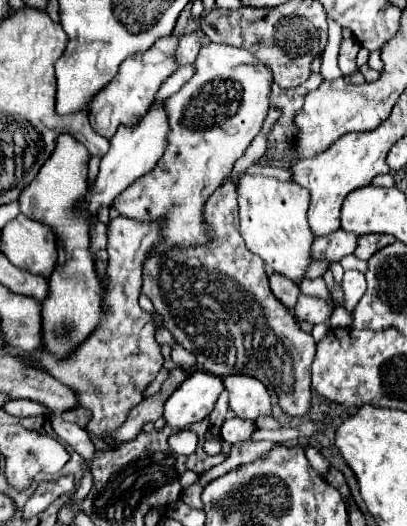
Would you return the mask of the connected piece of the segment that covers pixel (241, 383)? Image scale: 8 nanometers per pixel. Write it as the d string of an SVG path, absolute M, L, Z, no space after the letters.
M229 375L225 377L225 389L229 391L229 407L237 417L255 421L259 415L271 415L271 397L259 379Z

